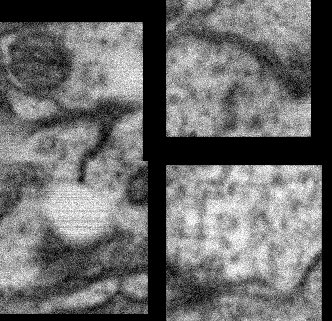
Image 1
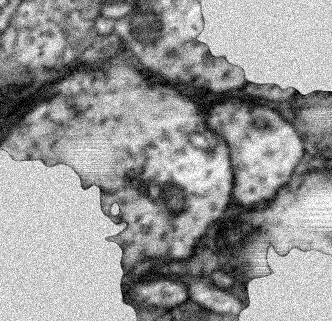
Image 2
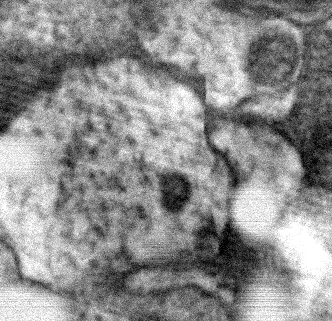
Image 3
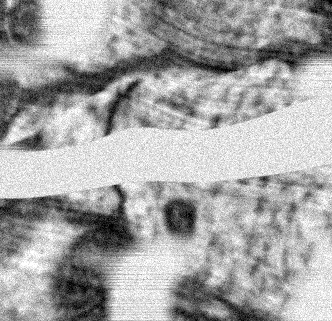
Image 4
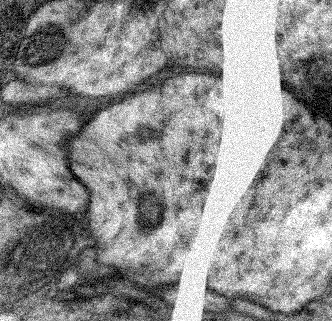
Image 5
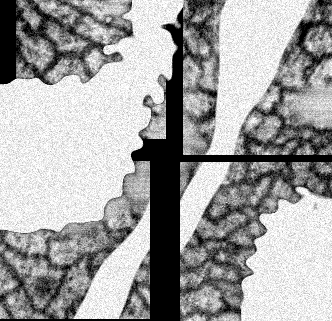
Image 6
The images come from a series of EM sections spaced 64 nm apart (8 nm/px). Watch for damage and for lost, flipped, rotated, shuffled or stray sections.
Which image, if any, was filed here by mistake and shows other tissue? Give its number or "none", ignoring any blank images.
6

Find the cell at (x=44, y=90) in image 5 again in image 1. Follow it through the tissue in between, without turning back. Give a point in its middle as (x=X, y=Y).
(x=29, y=107)

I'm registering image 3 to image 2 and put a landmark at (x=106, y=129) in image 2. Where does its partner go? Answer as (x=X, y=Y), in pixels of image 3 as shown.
(x=106, y=114)

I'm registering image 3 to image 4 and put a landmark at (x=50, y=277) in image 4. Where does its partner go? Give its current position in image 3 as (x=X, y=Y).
(x=305, y=279)

